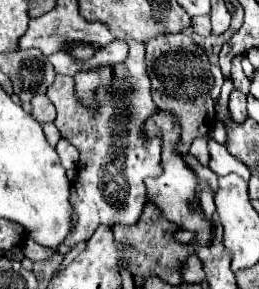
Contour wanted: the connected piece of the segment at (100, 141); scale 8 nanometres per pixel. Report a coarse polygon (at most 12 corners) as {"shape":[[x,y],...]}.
{"shape":[[144,44],[114,66],[100,114],[58,74],[46,96],[80,152],[66,246],[136,224],[160,140]]}

